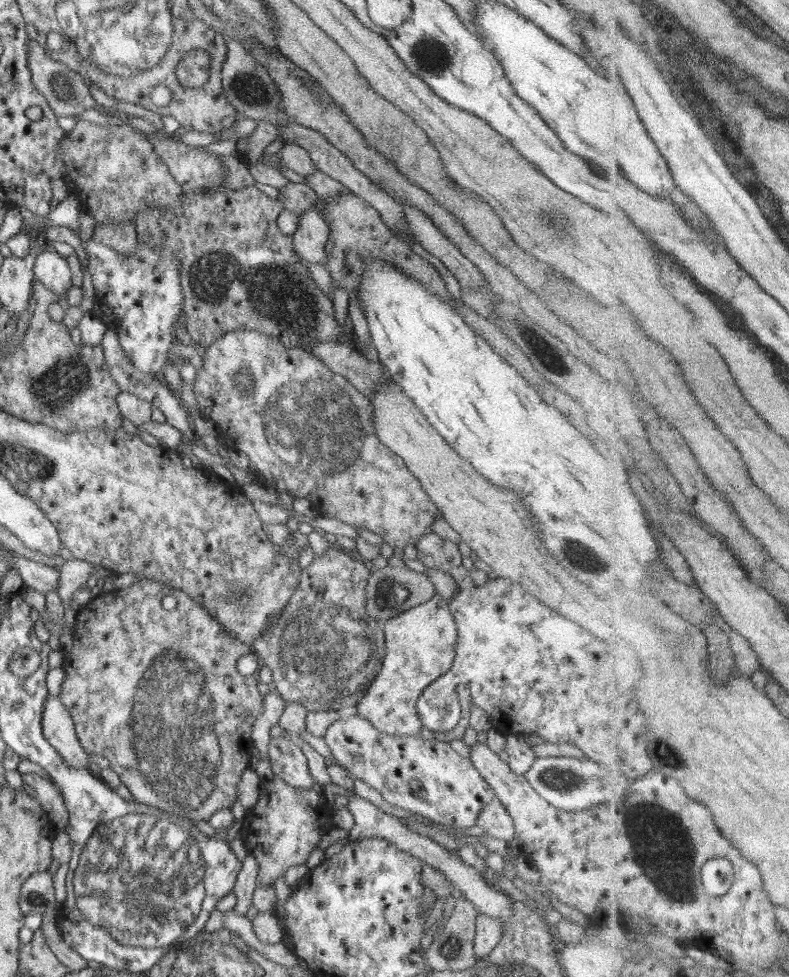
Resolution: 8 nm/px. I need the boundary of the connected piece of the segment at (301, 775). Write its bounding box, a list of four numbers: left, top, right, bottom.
[267,737,316,788]

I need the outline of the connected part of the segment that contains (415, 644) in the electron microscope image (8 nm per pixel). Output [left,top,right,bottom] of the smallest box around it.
[357,592,472,743]

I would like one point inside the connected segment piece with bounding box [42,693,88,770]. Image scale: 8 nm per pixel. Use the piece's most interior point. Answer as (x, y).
(58, 728)

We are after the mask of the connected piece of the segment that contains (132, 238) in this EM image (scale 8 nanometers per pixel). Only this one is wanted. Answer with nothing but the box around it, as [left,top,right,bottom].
[92,220,137,255]

